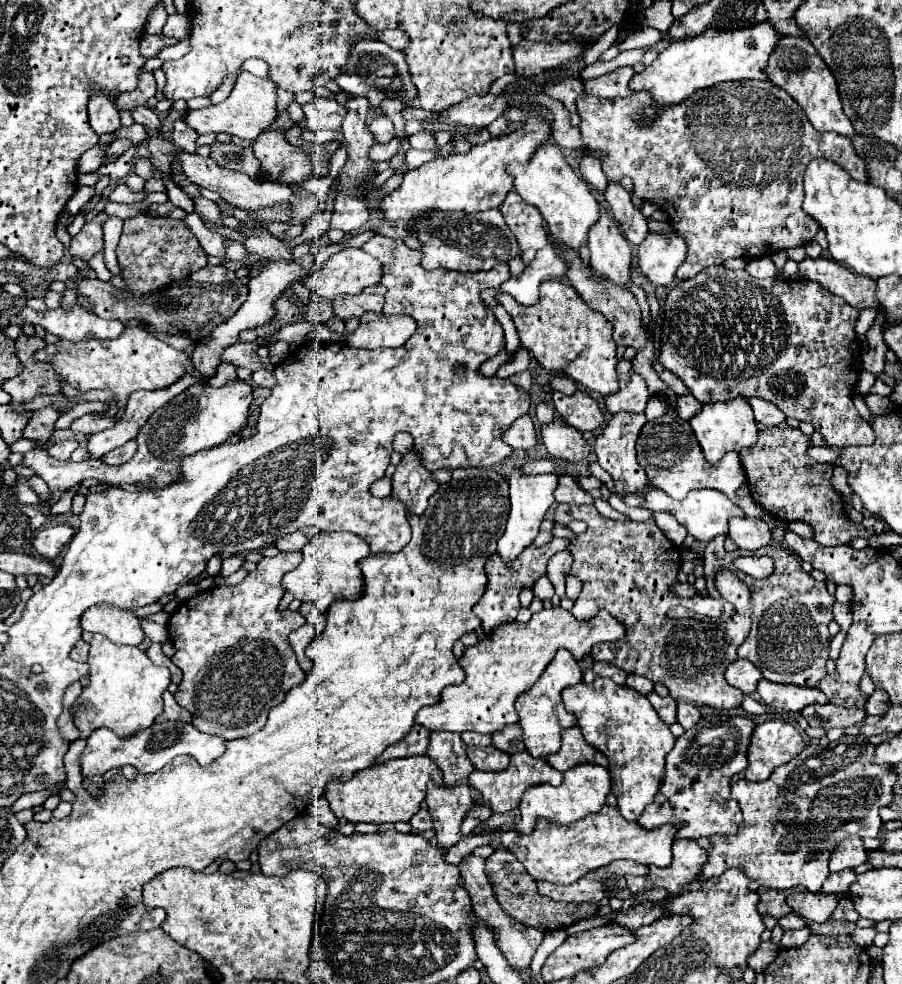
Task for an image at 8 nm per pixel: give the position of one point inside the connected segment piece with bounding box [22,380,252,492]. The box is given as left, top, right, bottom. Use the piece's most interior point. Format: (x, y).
(202, 417)

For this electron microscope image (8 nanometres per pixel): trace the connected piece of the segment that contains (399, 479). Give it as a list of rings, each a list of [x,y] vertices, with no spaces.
[[[418,450],[402,454],[402,460],[394,472],[392,486],[392,496],[402,500],[408,506],[410,514],[416,516],[424,514],[428,498],[438,490],[438,482],[426,468],[422,468],[422,456],[418,456]]]

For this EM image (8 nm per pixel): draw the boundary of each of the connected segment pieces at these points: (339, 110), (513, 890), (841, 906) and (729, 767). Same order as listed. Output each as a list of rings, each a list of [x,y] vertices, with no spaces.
[[[314,98],[312,102],[302,104],[306,129],[312,132],[316,130],[340,130],[342,120],[346,116],[346,108],[338,104],[334,98]]]
[[[504,848],[496,850],[486,860],[486,874],[496,892],[500,906],[524,926],[538,928],[542,932],[552,932],[558,928],[568,928],[570,924],[582,918],[590,918],[596,912],[596,904],[558,904],[554,900],[546,900],[544,896],[540,896],[536,888],[536,880],[532,876],[526,876],[524,868],[516,868],[516,856],[512,852],[506,852]]]
[[[840,896],[838,906],[836,906],[836,910],[832,912],[832,918],[856,922],[856,920],[858,920],[858,912],[854,912],[854,906],[852,906],[852,902],[850,902],[850,900],[846,900],[844,896]]]
[[[708,714],[708,716],[702,716],[702,720],[694,726],[694,728],[690,728],[690,730],[686,730],[680,738],[676,738],[676,746],[670,750],[670,754],[666,756],[666,776],[664,776],[664,782],[662,782],[662,788],[658,790],[658,796],[654,798],[654,802],[646,808],[646,812],[642,812],[642,816],[638,818],[638,824],[640,826],[644,826],[644,828],[656,828],[656,826],[662,826],[662,824],[678,824],[678,822],[682,822],[684,826],[678,830],[678,834],[676,834],[676,838],[700,838],[700,836],[712,836],[712,834],[736,834],[736,830],[738,830],[738,824],[742,822],[742,812],[740,812],[740,806],[738,806],[738,802],[734,802],[732,798],[730,798],[730,780],[732,780],[732,776],[734,774],[738,774],[738,772],[742,772],[742,770],[746,770],[746,746],[750,746],[750,736],[752,736],[752,732],[754,732],[754,728],[756,728],[756,722],[752,720],[752,718],[748,718],[748,716],[744,716],[744,714],[734,714],[734,716],[730,716],[730,714]]]

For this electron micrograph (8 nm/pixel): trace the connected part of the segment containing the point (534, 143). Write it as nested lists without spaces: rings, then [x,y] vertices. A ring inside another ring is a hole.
[[[528,116],[526,122],[510,132],[502,134],[498,138],[490,138],[486,144],[472,146],[470,152],[466,154],[454,154],[450,158],[438,158],[432,160],[416,170],[408,170],[404,174],[402,184],[384,200],[380,202],[382,218],[384,220],[394,220],[396,226],[374,226],[376,232],[390,236],[390,238],[406,238],[408,228],[414,218],[424,216],[426,212],[440,208],[440,210],[464,210],[464,212],[480,212],[488,208],[498,208],[508,190],[513,189],[513,177],[506,172],[506,166],[510,162],[522,162],[526,164],[534,152],[548,142],[552,132],[552,126],[540,118],[540,116]]]

